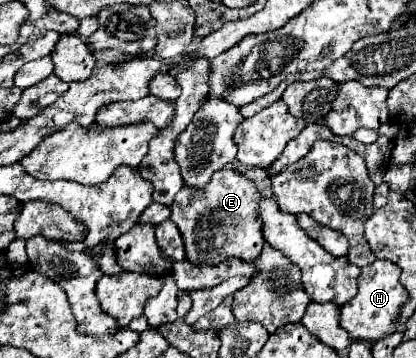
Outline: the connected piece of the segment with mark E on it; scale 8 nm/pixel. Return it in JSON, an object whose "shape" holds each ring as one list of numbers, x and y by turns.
{"shape":[[231,165,213,173,209,183,201,189,183,187,171,205,171,221,185,237,187,259,195,265,217,265,229,257,251,261,259,257,265,239,261,235,261,221,257,219,257,203,261,195,255,183]]}

